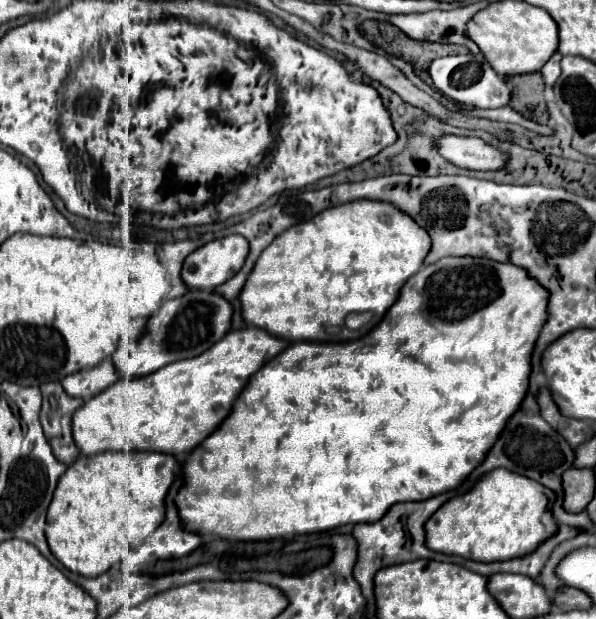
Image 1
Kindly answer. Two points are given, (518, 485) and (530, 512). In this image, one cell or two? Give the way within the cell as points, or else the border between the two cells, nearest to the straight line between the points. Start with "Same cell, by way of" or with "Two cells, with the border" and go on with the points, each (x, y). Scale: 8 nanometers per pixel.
Same cell, by way of (531, 501)

